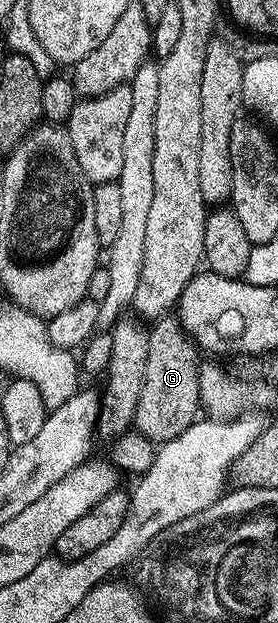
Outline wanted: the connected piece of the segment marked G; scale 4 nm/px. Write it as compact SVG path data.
M165 317L155 320L151 324L148 336L146 373L144 374L144 384L138 397L138 409L134 420L135 430L141 431L152 443L159 445L166 441L174 441L174 437L178 437L180 433L186 433L186 429L190 429L190 425L197 422L198 416L202 411L200 405L201 362L202 355L198 350L197 343L184 330L179 318Z

